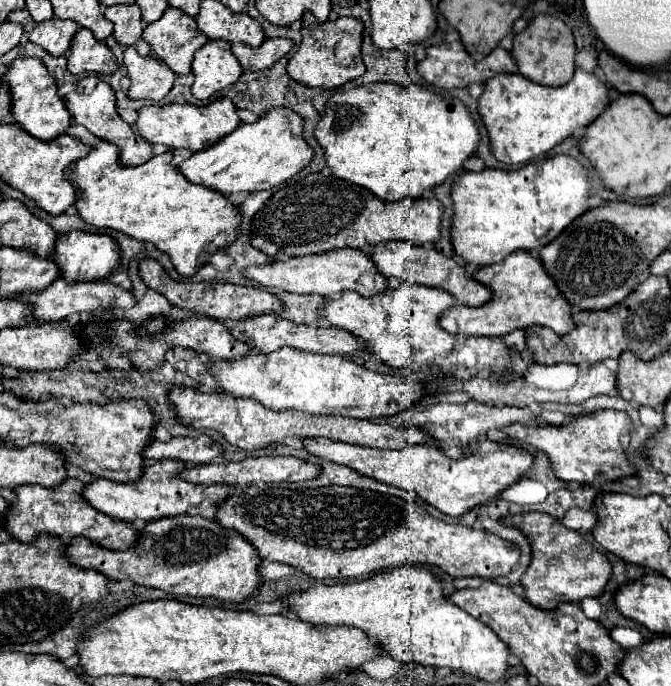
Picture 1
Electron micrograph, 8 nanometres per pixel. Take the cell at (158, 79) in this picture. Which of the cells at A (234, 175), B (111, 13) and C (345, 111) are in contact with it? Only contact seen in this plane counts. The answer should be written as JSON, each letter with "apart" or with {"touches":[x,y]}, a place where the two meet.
{"A":"apart","B":{"touches":[137,50]},"C":"apart"}

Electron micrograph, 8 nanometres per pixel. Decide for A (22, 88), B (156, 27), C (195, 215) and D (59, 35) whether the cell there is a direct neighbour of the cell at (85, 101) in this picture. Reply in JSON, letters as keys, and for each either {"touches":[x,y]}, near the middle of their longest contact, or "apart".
{"A":{"touches":[67,110]},"B":"apart","C":{"touches":[118,153]},"D":"apart"}

